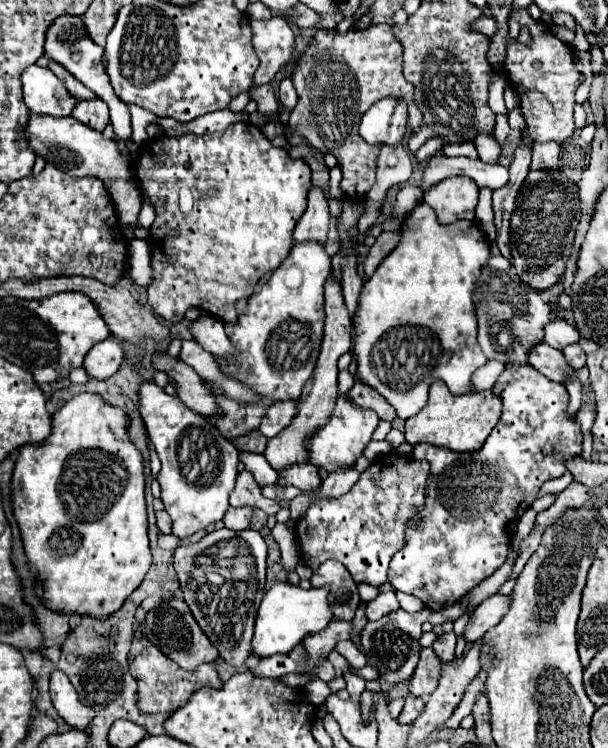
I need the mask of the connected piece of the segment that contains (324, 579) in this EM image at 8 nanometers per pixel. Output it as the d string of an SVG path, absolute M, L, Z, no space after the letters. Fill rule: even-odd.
M325 561L311 577L313 587L329 587L329 607L333 619L351 621L361 599L357 593L357 583L351 579L349 571L337 561Z

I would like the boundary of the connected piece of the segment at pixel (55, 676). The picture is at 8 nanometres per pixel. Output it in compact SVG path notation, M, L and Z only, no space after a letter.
M55 669L51 673L49 691L51 691L51 701L57 709L57 713L71 727L75 727L75 729L87 729L89 727L89 721L93 719L93 711L89 707L81 705L77 691L73 689L69 677L61 669Z

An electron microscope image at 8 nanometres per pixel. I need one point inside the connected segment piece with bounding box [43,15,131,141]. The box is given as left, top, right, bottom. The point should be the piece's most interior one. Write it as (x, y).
(67, 42)

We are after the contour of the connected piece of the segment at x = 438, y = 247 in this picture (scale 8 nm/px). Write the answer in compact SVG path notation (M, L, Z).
M417 205L401 225L399 245L383 259L359 297L359 311L353 319L357 375L361 381L377 389L395 409L397 417L409 419L419 413L427 401L429 385L441 379L453 395L473 393L471 377L487 363L487 357L477 345L477 315L473 293L481 277L481 269L489 261L489 243L477 223L455 221L449 225L437 223L429 205Z

